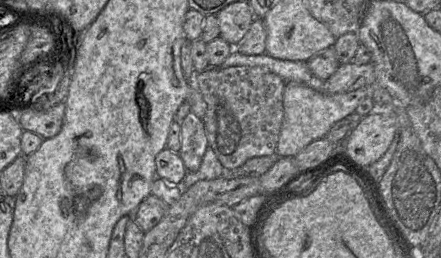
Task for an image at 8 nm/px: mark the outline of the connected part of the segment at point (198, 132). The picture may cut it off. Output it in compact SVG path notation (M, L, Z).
M190 112L180 124L181 146L179 156L188 173L196 172L208 147L202 119Z

